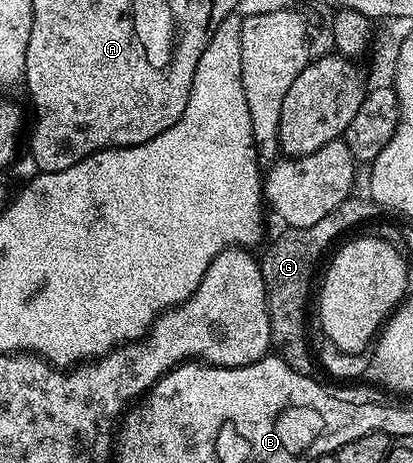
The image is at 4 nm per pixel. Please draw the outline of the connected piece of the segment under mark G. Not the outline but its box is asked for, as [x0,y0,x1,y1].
[260,196,379,374]

